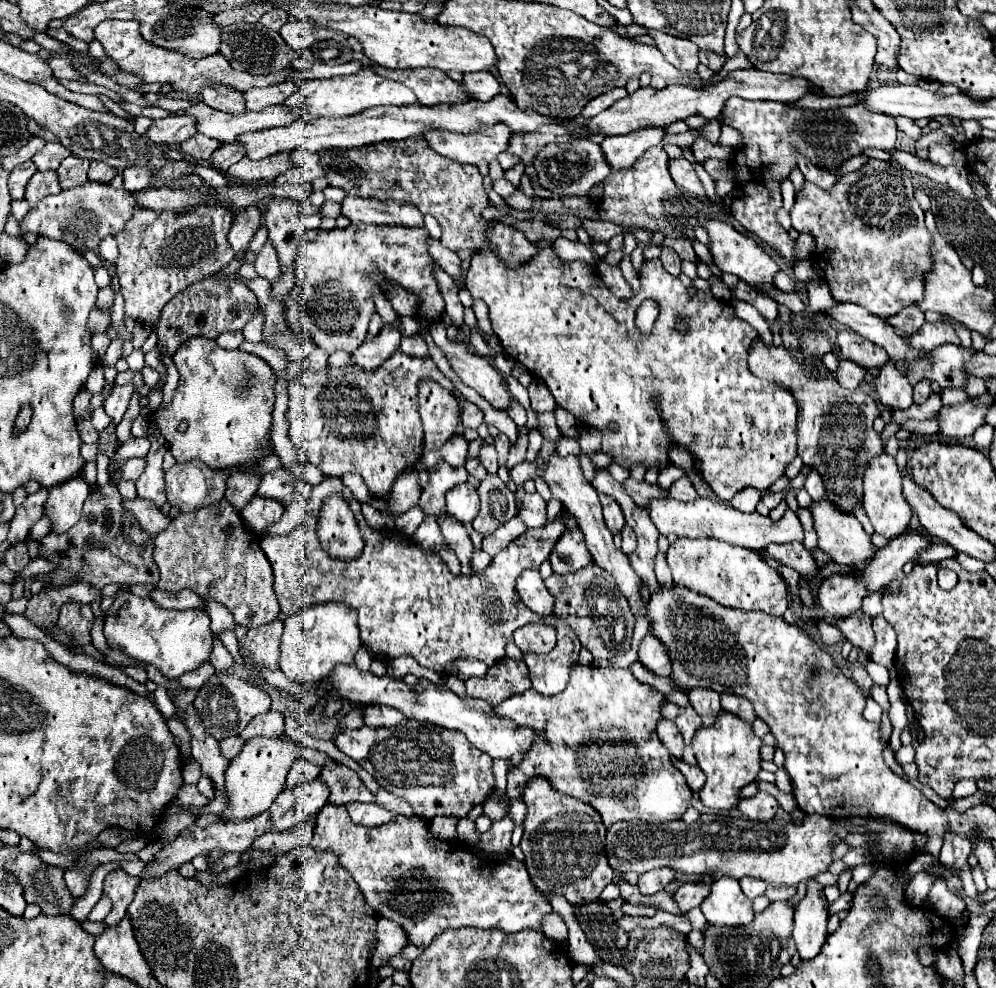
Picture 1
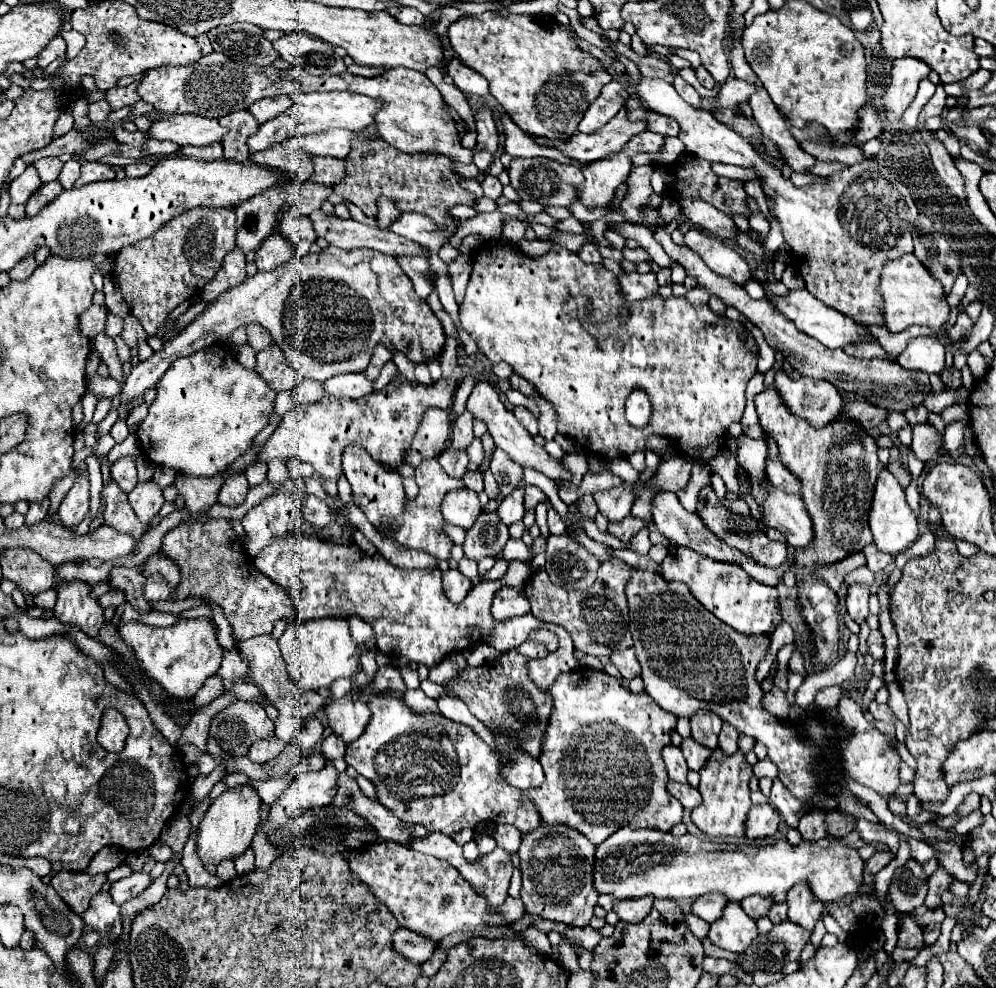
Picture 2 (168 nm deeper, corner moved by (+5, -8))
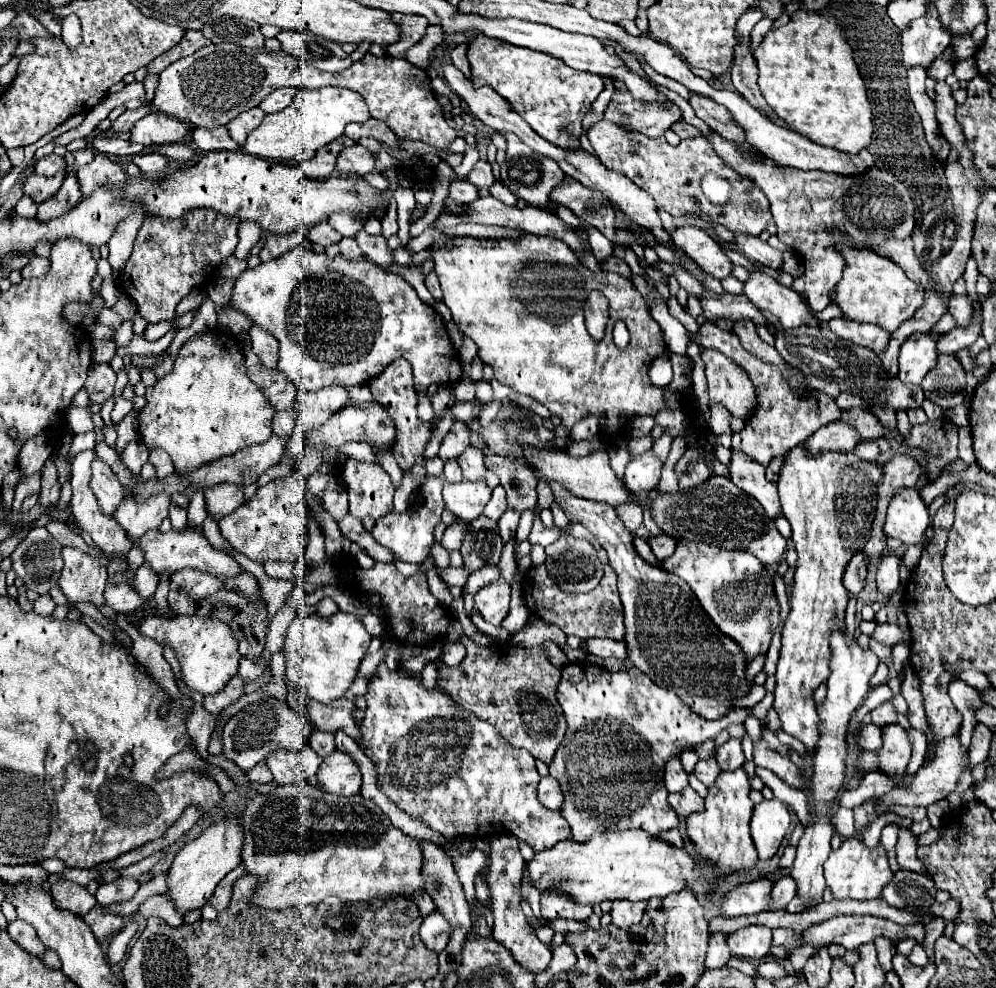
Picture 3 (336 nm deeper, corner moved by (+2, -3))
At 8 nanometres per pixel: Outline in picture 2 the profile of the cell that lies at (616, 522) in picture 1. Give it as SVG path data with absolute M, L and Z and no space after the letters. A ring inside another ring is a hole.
M641 482L623 484L619 488L611 488L611 490L595 494L597 508L609 522L617 524L631 514L631 506L633 506L633 500L635 500L635 494L631 490L633 486L641 486Z

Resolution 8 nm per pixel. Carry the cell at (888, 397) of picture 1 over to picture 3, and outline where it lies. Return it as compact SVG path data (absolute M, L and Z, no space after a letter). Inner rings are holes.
M834 421L828 423L826 427L818 429L810 439L806 439L800 447L810 451L810 455L826 453L826 451L852 451L858 445L858 437L850 427L842 427L842 423Z

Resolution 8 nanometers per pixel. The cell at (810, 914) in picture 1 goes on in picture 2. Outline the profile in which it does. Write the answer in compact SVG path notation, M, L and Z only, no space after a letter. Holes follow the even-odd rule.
M795 884L795 888L791 888L787 894L787 904L789 920L807 930L811 930L815 926L815 920L823 914L823 904L811 896L807 884Z

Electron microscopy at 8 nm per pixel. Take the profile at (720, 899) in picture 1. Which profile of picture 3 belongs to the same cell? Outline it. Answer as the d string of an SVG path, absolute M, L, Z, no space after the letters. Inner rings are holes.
M750 925L728 935L728 947L734 957L740 959L764 959L770 955L772 931L768 927Z

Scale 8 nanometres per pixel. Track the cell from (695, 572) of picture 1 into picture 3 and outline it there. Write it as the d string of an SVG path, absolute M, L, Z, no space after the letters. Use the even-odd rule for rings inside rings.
M678 543L674 555L670 555L662 567L690 585L714 625L742 647L746 663L768 653L772 635L780 623L780 603L774 595L772 575L752 553L726 551L710 543Z

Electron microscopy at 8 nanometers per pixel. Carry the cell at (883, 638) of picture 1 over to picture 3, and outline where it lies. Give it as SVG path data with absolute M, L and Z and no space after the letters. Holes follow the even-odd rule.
M886 623L886 625L876 627L874 639L888 645L888 647L894 647L898 643L908 643L910 641L910 631L902 629L898 623Z

